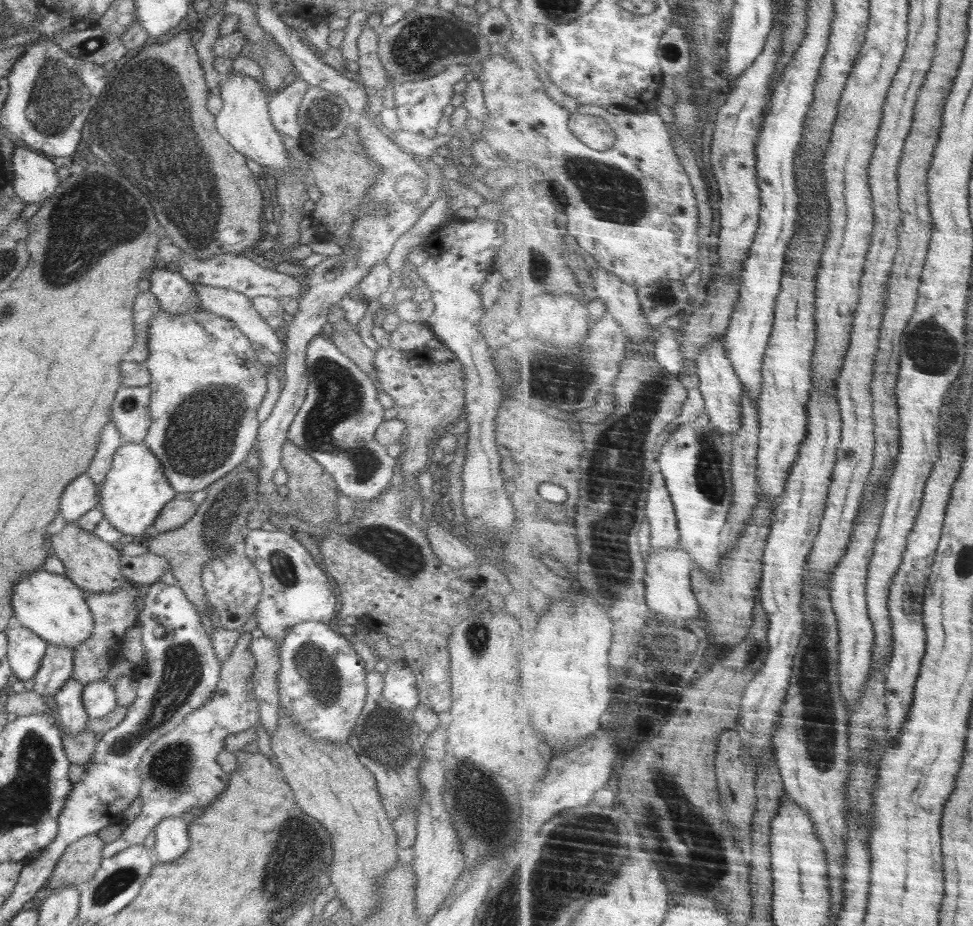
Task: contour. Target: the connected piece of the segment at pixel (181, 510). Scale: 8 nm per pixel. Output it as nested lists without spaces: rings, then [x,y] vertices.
[[[172,499],[164,505],[152,524],[153,533],[173,532],[194,516],[198,505],[190,499]]]

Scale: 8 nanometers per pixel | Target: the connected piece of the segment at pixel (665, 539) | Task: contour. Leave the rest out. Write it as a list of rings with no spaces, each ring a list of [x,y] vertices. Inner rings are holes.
[[[657,468],[655,469],[654,473],[654,486],[652,486],[652,490],[650,490],[650,502],[648,502],[648,512],[647,512],[647,520],[650,524],[652,524],[652,544],[654,544],[654,548],[656,549],[665,549],[670,547],[675,547],[678,542],[680,542],[680,538],[682,536],[681,530],[679,529],[679,520],[677,515],[677,508],[675,507],[675,502],[673,501],[673,496],[671,495],[670,489],[667,485],[667,478],[665,473],[661,470],[660,472],[656,472]]]

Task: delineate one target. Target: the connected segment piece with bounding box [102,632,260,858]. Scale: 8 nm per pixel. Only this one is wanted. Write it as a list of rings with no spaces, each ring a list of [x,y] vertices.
[[[242,633],[235,649],[228,659],[220,664],[220,679],[214,695],[200,708],[168,734],[159,738],[142,755],[138,763],[140,792],[144,805],[134,822],[124,823],[124,830],[116,841],[105,843],[102,858],[116,856],[136,844],[144,844],[146,836],[165,818],[181,817],[194,806],[209,805],[230,782],[230,776],[217,763],[218,753],[225,748],[224,739],[228,734],[244,732],[256,726],[260,719],[257,702],[248,700],[247,682],[256,668],[256,659],[250,650],[250,633]]]

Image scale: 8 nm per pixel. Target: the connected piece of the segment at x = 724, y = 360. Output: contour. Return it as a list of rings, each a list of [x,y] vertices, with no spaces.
[[[721,336],[717,341],[708,343],[699,354],[698,375],[701,381],[701,390],[706,404],[706,410],[711,416],[711,421],[718,427],[727,441],[731,434],[736,434],[742,426],[744,418],[744,394],[746,393],[745,384],[737,373],[736,367],[727,351],[727,338]]]

